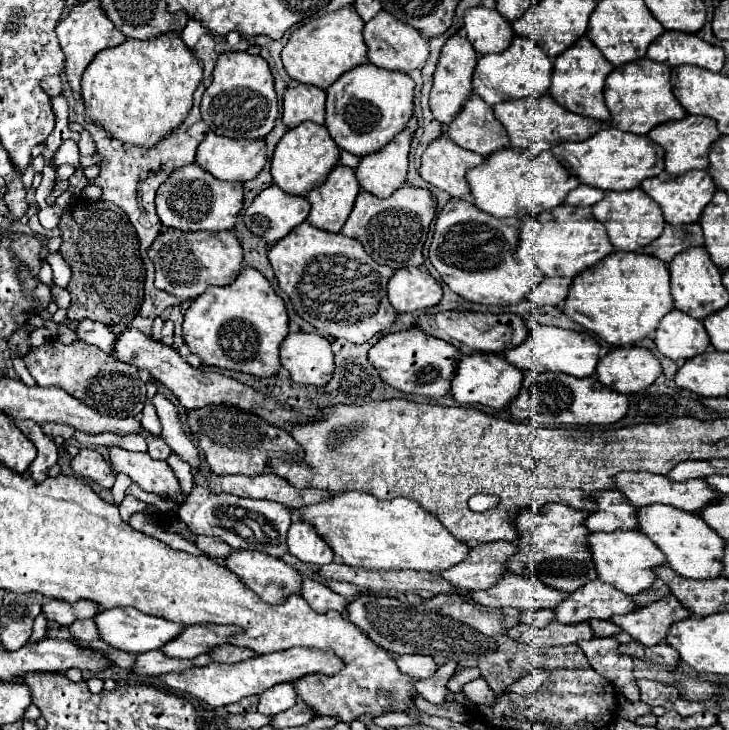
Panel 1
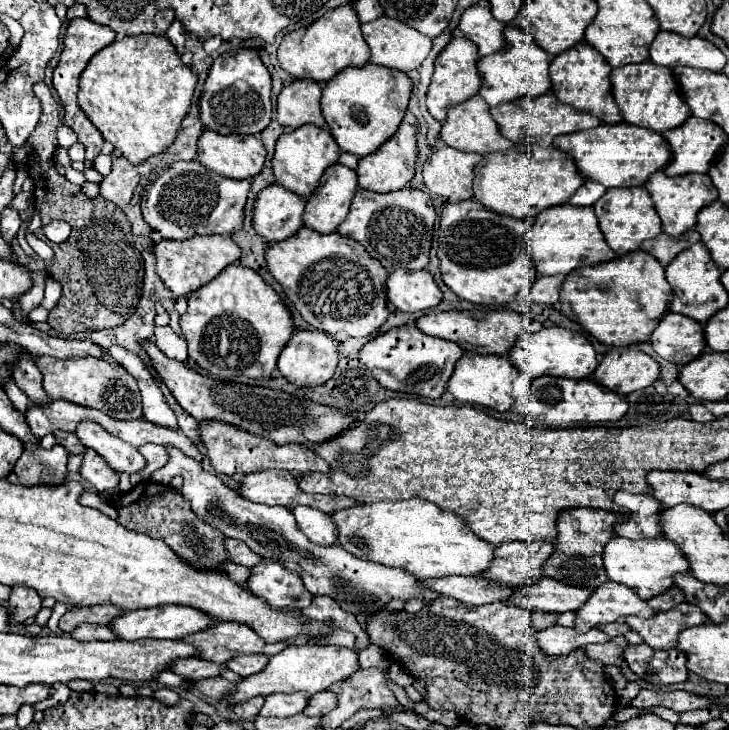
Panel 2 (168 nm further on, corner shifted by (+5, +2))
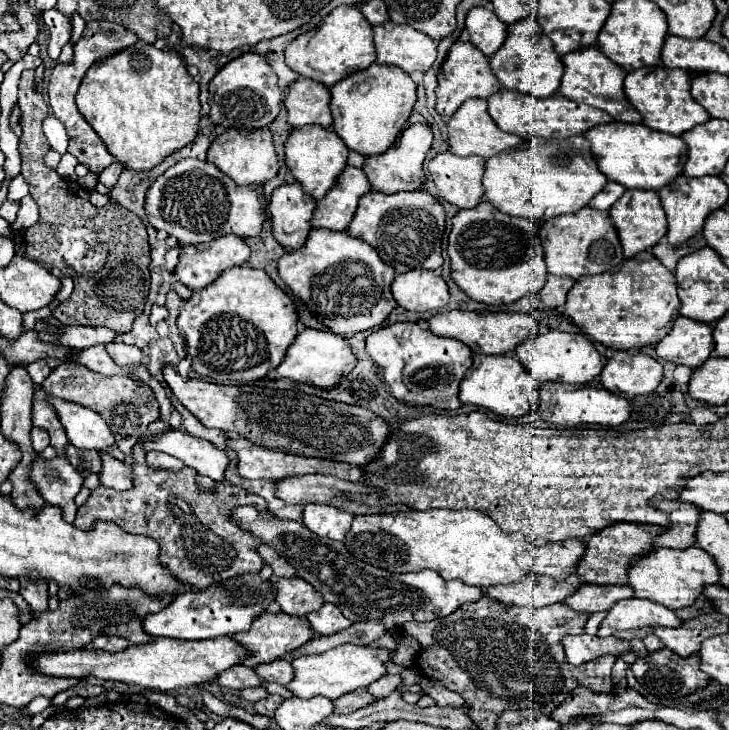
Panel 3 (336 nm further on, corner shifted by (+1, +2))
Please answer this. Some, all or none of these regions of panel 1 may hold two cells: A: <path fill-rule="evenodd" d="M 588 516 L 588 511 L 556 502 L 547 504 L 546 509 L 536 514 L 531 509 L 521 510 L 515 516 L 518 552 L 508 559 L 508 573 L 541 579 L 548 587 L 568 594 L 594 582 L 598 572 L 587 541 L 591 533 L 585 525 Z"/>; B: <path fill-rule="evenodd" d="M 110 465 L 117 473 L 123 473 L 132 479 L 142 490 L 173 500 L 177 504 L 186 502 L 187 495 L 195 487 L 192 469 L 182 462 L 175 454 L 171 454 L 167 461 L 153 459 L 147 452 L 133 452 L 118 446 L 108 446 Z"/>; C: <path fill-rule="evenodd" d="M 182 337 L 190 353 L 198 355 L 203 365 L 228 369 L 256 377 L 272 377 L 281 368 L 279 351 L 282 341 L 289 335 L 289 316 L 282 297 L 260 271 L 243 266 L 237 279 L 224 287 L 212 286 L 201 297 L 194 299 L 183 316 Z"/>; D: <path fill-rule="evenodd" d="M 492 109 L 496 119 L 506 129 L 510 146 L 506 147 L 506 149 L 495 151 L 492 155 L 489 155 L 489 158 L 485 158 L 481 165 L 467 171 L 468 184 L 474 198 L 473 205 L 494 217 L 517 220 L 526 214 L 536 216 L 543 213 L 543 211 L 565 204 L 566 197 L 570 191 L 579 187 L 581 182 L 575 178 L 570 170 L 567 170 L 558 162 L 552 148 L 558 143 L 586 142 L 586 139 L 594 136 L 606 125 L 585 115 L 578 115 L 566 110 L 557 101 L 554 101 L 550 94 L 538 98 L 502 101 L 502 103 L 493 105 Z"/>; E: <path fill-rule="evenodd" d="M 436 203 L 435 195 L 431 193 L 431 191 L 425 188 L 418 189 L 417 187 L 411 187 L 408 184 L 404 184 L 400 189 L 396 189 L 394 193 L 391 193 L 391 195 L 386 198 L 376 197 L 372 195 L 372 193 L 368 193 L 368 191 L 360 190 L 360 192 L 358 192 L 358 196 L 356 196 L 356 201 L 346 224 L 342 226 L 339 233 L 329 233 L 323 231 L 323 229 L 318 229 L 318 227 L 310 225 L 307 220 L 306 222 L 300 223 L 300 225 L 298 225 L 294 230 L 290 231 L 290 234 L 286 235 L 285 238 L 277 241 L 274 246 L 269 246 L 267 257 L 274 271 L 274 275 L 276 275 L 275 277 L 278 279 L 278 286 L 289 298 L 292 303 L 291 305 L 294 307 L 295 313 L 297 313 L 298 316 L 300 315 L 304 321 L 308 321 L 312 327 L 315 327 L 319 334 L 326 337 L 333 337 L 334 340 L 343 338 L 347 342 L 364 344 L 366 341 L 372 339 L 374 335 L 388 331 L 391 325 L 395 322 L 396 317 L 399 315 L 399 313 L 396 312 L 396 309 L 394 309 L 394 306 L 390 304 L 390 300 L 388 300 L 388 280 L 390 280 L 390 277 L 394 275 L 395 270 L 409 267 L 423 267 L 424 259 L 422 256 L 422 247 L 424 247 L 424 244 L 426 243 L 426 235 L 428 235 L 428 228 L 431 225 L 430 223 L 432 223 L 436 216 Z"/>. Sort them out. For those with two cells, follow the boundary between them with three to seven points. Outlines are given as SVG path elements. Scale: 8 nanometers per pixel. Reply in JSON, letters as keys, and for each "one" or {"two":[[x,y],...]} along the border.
{"A":"one","B":{"two":[[167,461],[177,480],[179,490],[186,496]]},"C":"one","D":{"two":[[509,146],[520,149],[527,148],[533,152],[546,149],[551,150]]},"E":{"two":[[339,232],[356,239],[380,264],[387,264],[395,269]]}}

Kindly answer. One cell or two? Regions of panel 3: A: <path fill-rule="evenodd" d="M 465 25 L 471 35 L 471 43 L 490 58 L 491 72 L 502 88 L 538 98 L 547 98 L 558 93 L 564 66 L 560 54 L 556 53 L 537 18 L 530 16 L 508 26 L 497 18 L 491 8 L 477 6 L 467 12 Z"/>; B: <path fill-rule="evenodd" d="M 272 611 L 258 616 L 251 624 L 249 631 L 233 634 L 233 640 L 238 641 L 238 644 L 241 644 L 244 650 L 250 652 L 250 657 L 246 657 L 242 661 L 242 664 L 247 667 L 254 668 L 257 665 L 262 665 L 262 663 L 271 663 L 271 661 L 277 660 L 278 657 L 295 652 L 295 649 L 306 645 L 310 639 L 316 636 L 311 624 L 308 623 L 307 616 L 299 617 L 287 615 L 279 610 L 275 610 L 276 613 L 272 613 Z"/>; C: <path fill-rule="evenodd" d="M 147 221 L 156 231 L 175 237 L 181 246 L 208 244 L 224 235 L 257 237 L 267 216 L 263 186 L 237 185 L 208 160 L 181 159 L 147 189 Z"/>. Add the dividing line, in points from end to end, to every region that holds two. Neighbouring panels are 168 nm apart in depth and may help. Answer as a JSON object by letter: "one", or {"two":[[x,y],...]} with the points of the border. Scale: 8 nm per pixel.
{"A":{"two":[[508,26],[505,40],[489,57]]},"B":"one","C":"one"}

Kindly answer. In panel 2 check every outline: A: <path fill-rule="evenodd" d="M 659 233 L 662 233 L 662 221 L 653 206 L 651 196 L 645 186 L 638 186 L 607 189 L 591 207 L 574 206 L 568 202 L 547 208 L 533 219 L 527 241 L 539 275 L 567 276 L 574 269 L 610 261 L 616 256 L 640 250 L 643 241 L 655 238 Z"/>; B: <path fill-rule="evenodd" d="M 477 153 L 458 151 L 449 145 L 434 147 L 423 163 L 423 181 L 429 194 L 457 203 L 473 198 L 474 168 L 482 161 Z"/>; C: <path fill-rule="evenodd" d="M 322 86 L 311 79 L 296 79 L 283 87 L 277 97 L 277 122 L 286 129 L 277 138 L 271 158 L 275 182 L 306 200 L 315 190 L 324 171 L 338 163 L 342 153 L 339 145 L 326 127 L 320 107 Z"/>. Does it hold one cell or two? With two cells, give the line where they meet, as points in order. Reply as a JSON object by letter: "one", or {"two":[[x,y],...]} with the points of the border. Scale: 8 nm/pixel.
{"A":{"two":[[592,206],[605,242],[616,255]]},"B":"one","C":{"two":[[325,126],[308,123],[286,130]]}}

